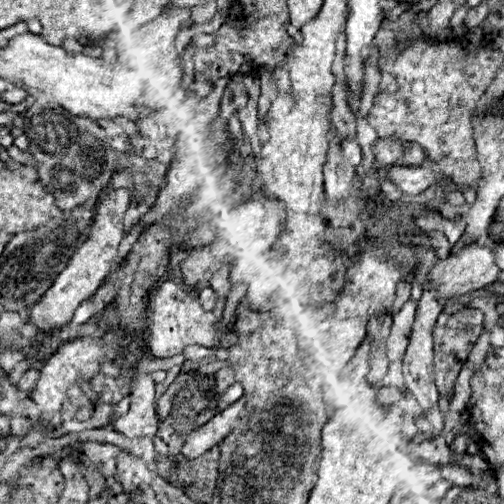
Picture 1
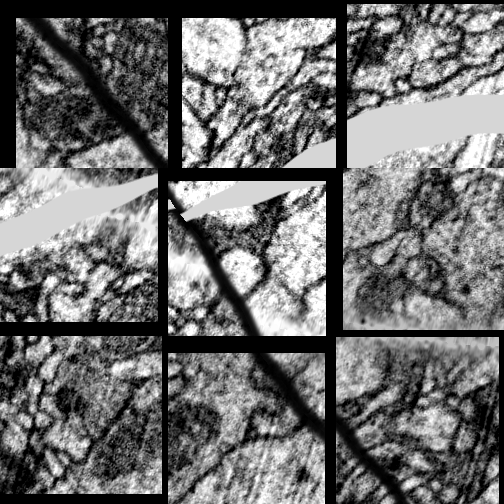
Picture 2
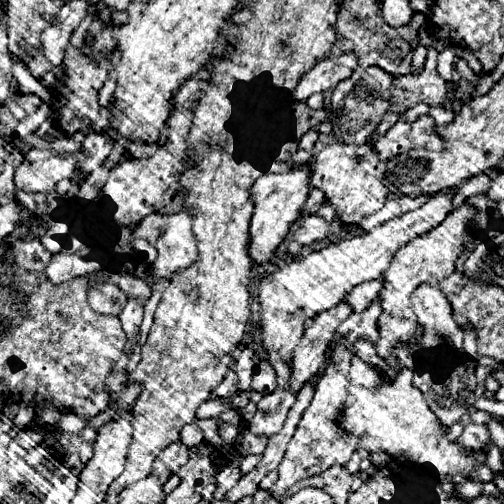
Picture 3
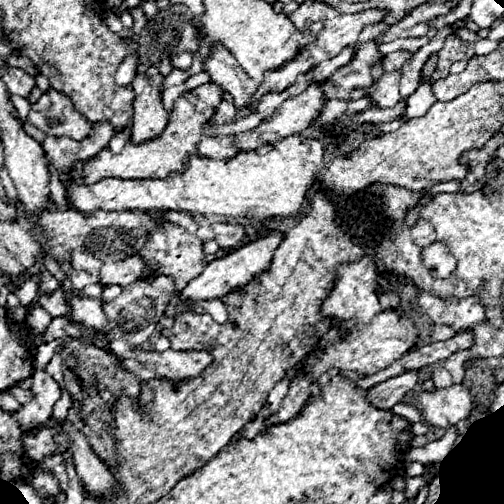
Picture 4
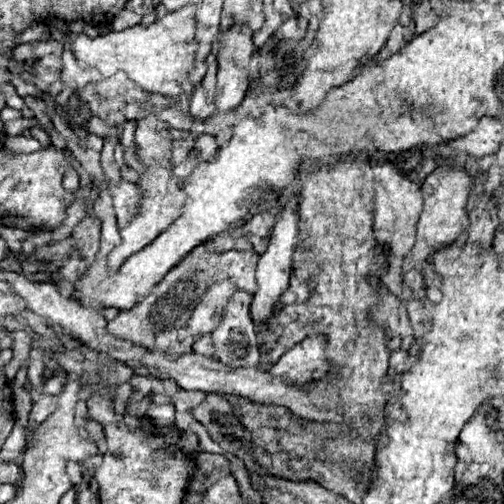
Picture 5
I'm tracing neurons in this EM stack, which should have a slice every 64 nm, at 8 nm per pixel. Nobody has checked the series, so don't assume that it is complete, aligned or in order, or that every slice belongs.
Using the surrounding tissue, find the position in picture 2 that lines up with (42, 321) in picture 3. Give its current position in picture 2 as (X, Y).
(497, 273)

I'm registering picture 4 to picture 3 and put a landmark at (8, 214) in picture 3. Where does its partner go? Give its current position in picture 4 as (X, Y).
(484, 381)

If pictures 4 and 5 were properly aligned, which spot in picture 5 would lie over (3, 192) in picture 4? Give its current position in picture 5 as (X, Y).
(54, 343)

